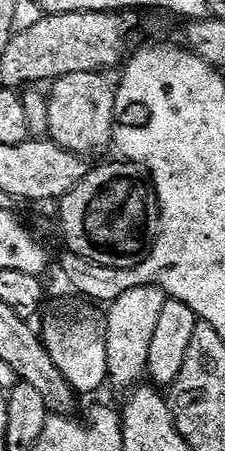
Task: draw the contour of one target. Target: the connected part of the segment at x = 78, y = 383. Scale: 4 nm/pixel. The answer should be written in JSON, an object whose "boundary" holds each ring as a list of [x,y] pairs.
{"boundary":[[[77,302],[61,304],[44,315],[41,339],[51,360],[63,373],[78,395],[85,396],[105,386],[108,381],[107,346],[105,327],[100,316],[93,309]]]}

